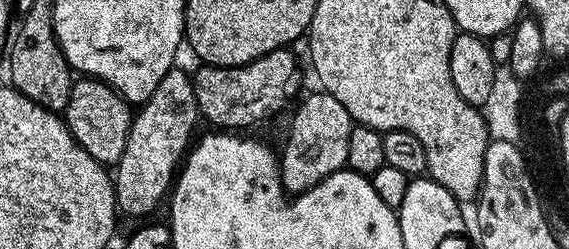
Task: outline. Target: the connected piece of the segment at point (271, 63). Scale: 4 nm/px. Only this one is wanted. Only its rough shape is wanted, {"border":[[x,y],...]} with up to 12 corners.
{"border":[[294,50],[194,72],[200,116],[247,129],[299,87]]}

